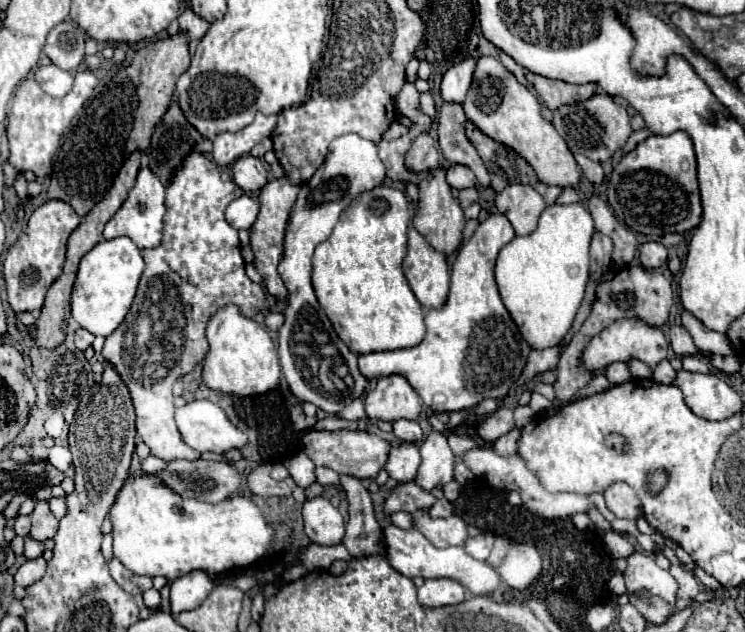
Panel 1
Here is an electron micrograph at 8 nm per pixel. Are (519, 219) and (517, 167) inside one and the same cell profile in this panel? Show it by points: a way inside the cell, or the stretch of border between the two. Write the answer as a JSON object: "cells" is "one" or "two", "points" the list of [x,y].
{"cells":"two","points":[[496,194],[501,193],[508,185],[523,183],[526,185],[531,185],[544,198],[544,201],[547,203],[547,206]]}

